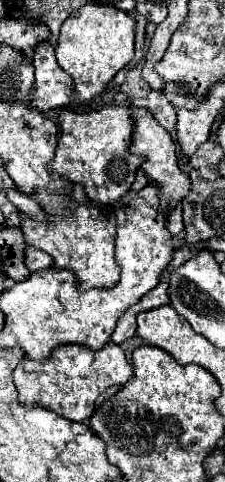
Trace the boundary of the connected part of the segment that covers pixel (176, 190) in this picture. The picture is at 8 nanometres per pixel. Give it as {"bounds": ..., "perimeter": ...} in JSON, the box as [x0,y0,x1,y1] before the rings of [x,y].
{"bounds":[131,107,191,213],"perimeter":[[[133,107],[133,121],[135,121],[135,137],[131,143],[131,153],[143,155],[149,161],[143,163],[143,171],[149,175],[149,179],[161,183],[161,209],[165,213],[173,211],[179,201],[183,201],[191,193],[191,181],[189,175],[183,173],[177,165],[177,145],[171,141],[169,133],[153,119],[153,115],[147,109],[137,109]]]}

